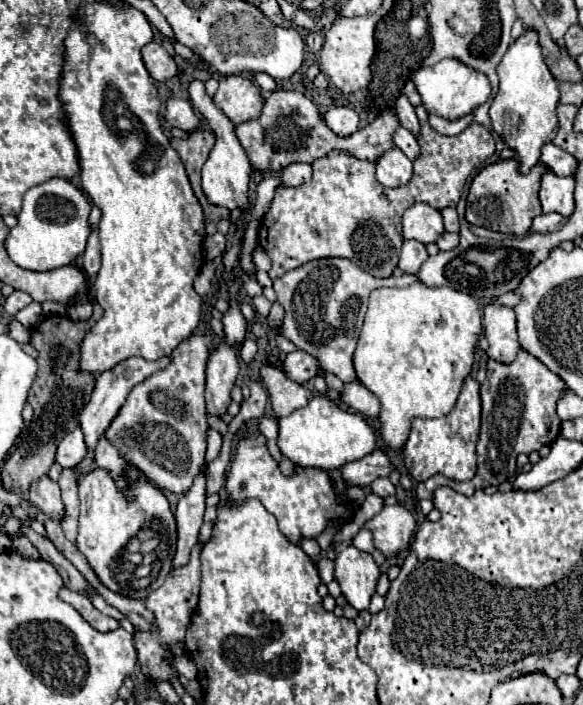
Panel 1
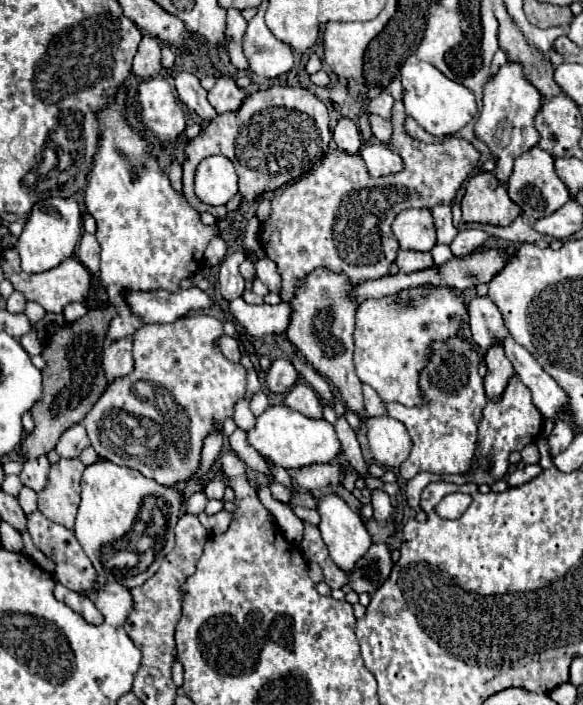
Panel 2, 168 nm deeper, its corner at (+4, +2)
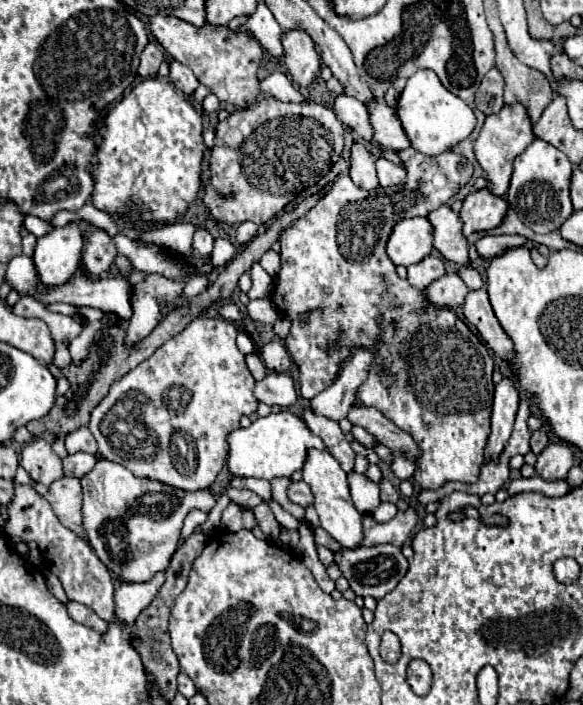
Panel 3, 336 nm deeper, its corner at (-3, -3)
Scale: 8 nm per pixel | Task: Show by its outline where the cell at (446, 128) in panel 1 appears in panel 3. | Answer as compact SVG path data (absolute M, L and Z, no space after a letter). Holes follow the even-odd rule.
M370 99L370 103L366 103L368 113L370 113L370 125L374 129L372 139L382 147L382 149L394 149L394 151L402 151L410 147L410 141L396 117L396 111L390 109L384 101L380 99Z

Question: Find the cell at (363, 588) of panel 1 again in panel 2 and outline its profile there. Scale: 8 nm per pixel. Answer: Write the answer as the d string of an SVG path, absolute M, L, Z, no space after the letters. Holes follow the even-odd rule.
M325 494L317 506L319 514L321 514L321 524L319 524L319 530L321 530L321 536L323 536L323 542L329 550L329 556L331 560L345 572L345 574L351 574L351 570L355 568L355 562L359 558L363 558L363 554L367 554L367 550L371 548L371 538L367 534L367 528L363 526L361 518L357 512L353 512L337 494Z

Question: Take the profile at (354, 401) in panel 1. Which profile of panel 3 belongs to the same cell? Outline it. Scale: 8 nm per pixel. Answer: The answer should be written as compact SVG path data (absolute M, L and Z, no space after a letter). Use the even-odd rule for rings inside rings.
M412 147L397 152L398 156L404 163L404 167L407 171L407 182L402 187L386 187L386 189L376 189L376 191L364 191L360 187L356 187L352 183L352 179L348 175L338 175L328 193L318 201L316 207L312 207L300 221L296 221L294 227L286 229L280 237L280 245L282 245L282 251L280 251L280 259L282 259L282 269L280 273L276 275L276 281L274 281L274 289L272 289L272 295L270 295L270 301L274 303L274 307L278 309L280 315L288 317L292 321L292 327L290 327L290 333L288 333L288 339L286 339L286 347L290 347L290 355L294 359L294 363L298 365L298 371L300 371L300 395L304 399L312 399L316 397L320 391L324 391L340 373L340 365L348 359L350 351L352 349L362 349L362 347L374 347L376 351L376 357L374 357L374 363L370 365L370 371L368 371L368 377L366 377L366 383L362 383L362 387L358 387L358 395L356 395L356 401L354 405L362 405L362 407L376 407L378 411L384 413L384 417L388 417L396 427L400 427L402 431L410 433L414 437L414 441L420 445L422 449L422 457L420 457L420 465L418 465L418 483L422 489L432 489L436 491L438 487L442 487L444 483L448 481L460 481L460 483L476 483L478 481L478 475L480 475L480 467L482 467L482 461L484 461L484 445L486 445L486 439L490 435L490 413L492 413L492 397L494 397L494 383L492 383L492 369L494 369L494 359L492 355L488 353L484 341L472 333L468 329L468 325L464 321L458 319L458 315L448 309L448 307L434 307L434 305L428 305L426 299L424 299L424 291L420 289L414 289L406 279L400 279L396 275L396 267L394 263L390 261L390 257L386 255L386 241L390 237L390 231L392 227L404 219L404 217L427 217L430 211L438 209L440 205L444 205L462 185L466 185L472 177L472 163L468 159L464 159L462 155L454 155L452 151L446 151L442 155L438 155L436 159L428 157L428 155L422 155L418 153ZM380 369L388 369L390 375L394 377L394 383L390 387L386 387L380 379Z

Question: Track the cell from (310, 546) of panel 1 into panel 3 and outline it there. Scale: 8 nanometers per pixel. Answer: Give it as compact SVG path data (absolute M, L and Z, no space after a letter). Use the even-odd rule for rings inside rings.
M290 411L270 413L268 417L258 417L246 429L234 429L228 435L228 471L232 477L258 477L258 479L274 479L282 475L292 475L302 469L306 461L306 449L316 447L320 451L326 449L322 439L314 435L302 419L292 415Z

